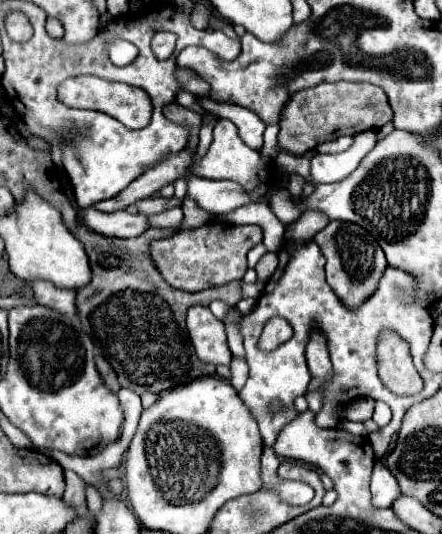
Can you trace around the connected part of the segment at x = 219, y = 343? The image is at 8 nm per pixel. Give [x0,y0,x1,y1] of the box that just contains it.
[188,306,232,364]

